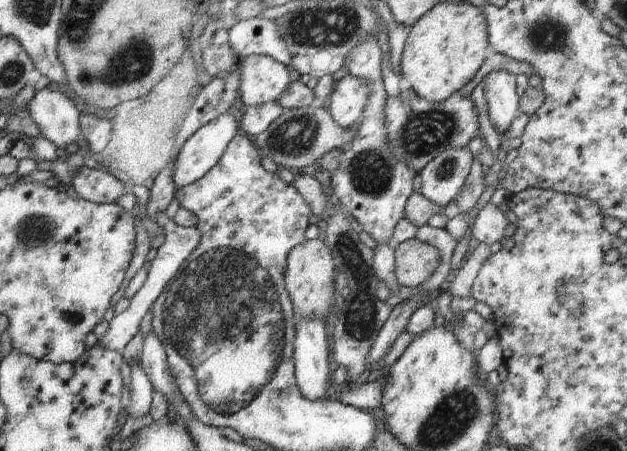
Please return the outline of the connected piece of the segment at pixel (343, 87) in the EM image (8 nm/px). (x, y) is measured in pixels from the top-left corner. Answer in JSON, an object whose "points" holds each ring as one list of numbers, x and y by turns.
{"points":[[346,70,337,76,335,83,325,106,337,125,351,127,361,119,371,91,363,79]]}

